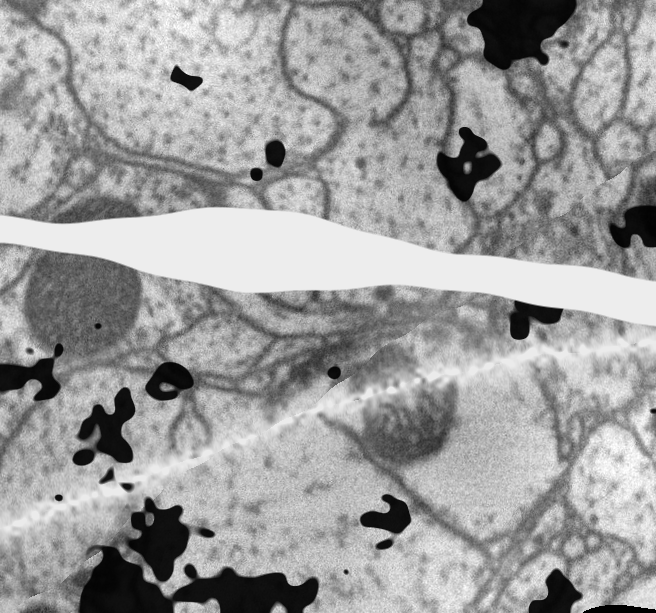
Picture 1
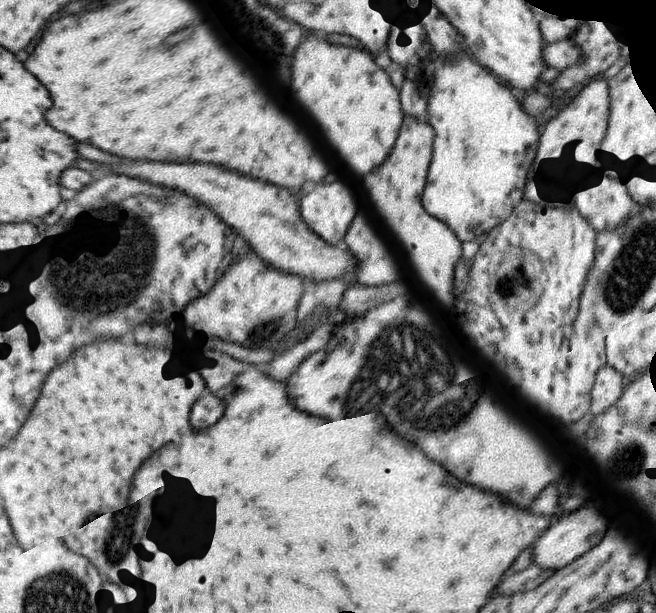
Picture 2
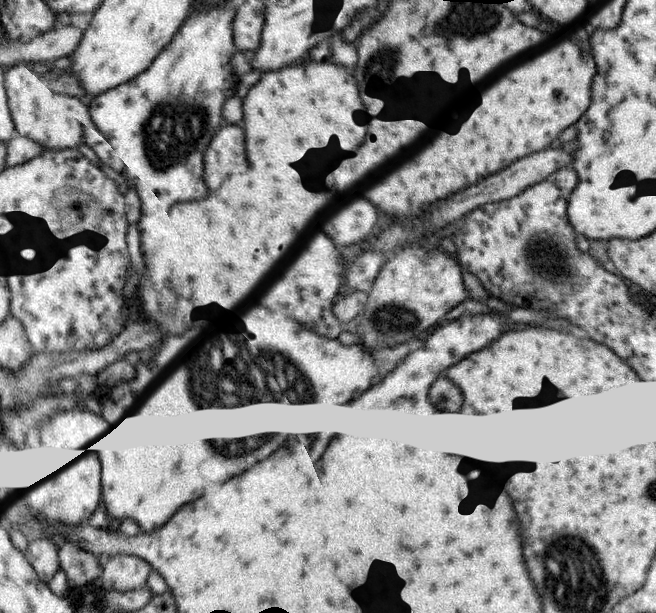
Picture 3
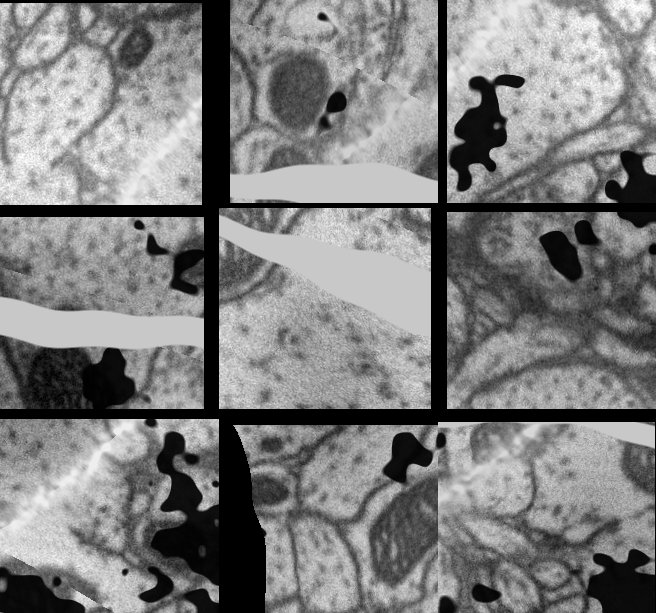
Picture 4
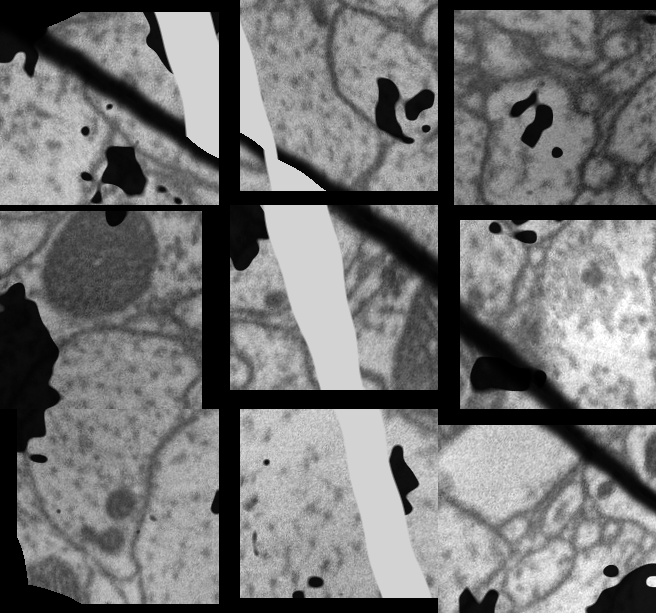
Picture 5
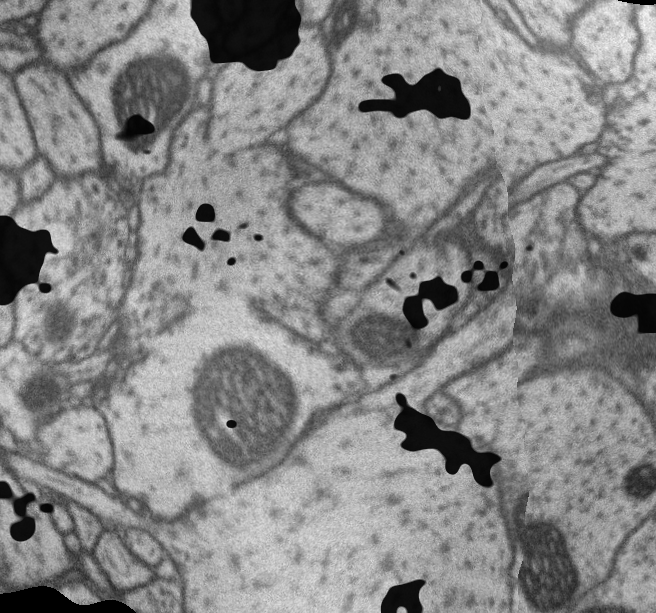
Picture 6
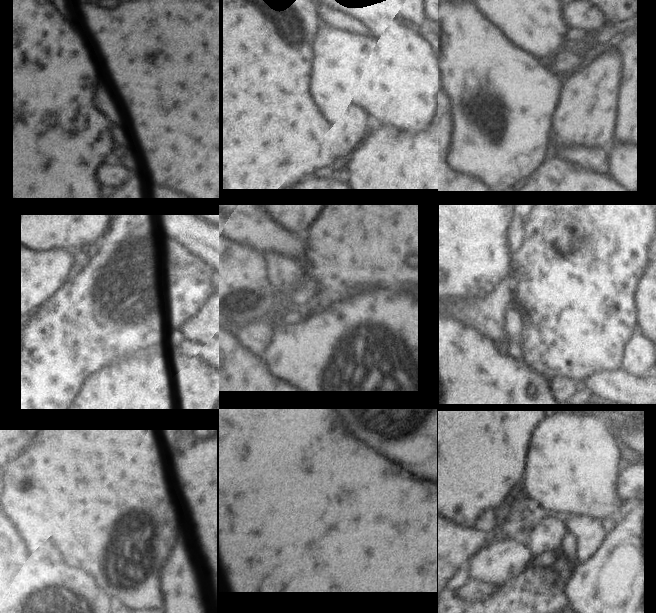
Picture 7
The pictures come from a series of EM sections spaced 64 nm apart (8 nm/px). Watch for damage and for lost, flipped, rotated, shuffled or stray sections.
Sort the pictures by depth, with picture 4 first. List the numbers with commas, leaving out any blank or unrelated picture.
4, 6, 3, 7, 2, 5, 1

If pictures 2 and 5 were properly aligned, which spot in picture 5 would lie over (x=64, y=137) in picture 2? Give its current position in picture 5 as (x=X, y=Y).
(x=93, y=117)

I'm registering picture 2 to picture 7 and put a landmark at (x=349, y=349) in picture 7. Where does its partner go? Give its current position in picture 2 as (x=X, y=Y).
(x=382, y=358)

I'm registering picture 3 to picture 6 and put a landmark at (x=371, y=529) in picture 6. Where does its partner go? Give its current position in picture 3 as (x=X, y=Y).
(x=348, y=546)

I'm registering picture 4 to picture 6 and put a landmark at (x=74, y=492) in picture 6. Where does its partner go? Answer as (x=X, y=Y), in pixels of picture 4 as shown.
(x=485, y=533)

